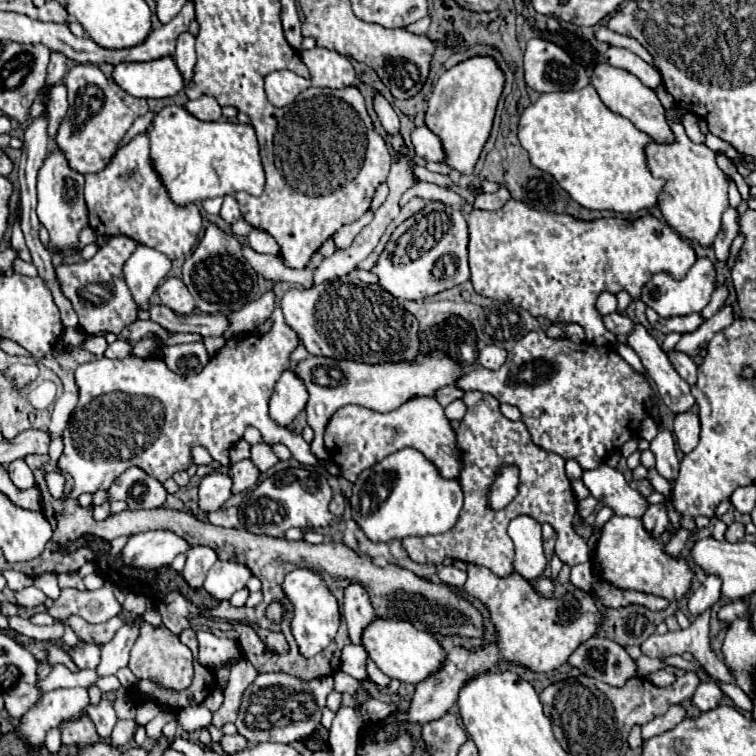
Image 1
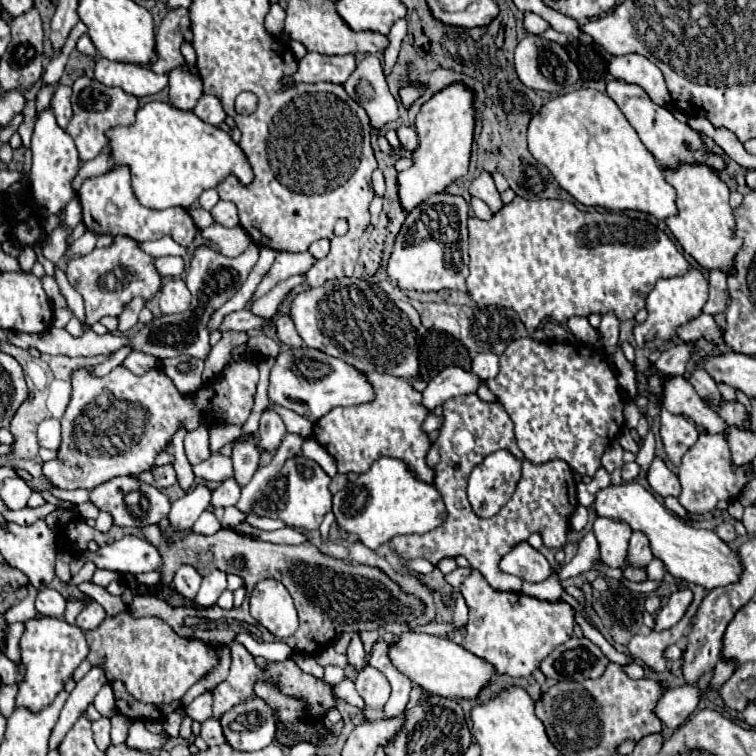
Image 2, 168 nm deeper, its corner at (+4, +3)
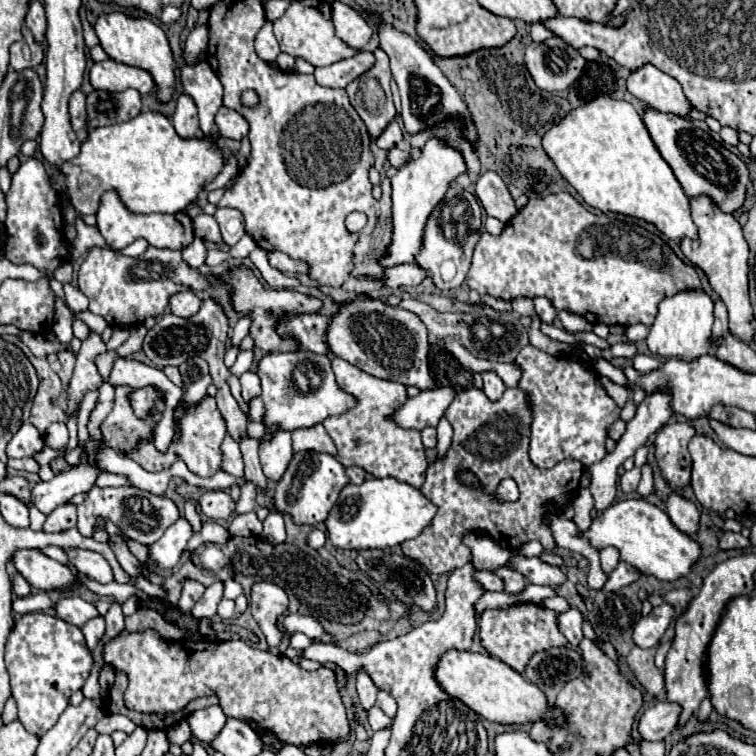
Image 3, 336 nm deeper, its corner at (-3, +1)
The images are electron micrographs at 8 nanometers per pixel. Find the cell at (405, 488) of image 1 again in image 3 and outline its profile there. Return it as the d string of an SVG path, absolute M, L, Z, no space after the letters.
M367 478L363 484L347 484L333 510L329 512L325 526L327 538L335 548L365 550L365 548L393 548L411 540L429 526L437 508L421 496L421 492L409 484L393 478Z

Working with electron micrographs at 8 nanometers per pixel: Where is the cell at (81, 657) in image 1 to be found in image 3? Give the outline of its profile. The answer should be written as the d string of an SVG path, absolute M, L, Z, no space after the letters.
M33 612L23 614L15 622L5 648L5 666L11 676L11 692L17 702L19 722L27 732L43 736L69 706L71 694L81 690L91 672L93 658L77 626L49 614Z

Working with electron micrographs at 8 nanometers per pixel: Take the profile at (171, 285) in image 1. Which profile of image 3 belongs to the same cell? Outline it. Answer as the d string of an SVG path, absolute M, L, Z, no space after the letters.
M185 290L185 292L177 292L171 302L169 302L169 308L175 316L181 316L181 318L191 318L193 314L197 314L201 306L201 300L197 298L197 294L193 290Z

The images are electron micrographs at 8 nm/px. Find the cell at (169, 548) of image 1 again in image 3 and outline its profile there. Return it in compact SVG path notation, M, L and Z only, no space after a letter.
M69 548L65 550L69 562L87 578L93 578L101 584L107 584L113 580L113 572L111 566L107 564L107 560L91 550L81 550L81 548Z

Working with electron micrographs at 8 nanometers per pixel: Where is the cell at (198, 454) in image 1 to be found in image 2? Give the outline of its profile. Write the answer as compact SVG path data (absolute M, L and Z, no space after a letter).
M202 426L202 430L188 432L184 438L184 448L190 464L198 464L206 458L210 458L210 448L208 448L208 428Z

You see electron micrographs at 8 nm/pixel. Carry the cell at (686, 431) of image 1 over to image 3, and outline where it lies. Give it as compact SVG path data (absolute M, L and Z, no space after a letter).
M669 422L655 436L655 460L669 488L681 490L691 484L691 456L687 450L695 430L687 422Z

